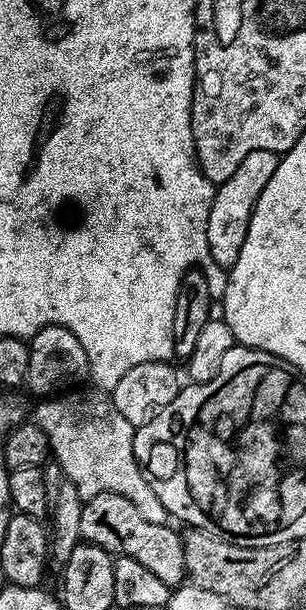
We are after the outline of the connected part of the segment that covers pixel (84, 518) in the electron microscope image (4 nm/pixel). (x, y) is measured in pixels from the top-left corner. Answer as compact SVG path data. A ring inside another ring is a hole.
M97 493L97 497L84 502L81 509L81 540L105 549L112 557L124 555L141 561L145 569L161 577L161 581L173 589L184 582L187 574L182 534L178 530L175 532L167 523L145 521L145 517L137 513L133 501L117 493Z

